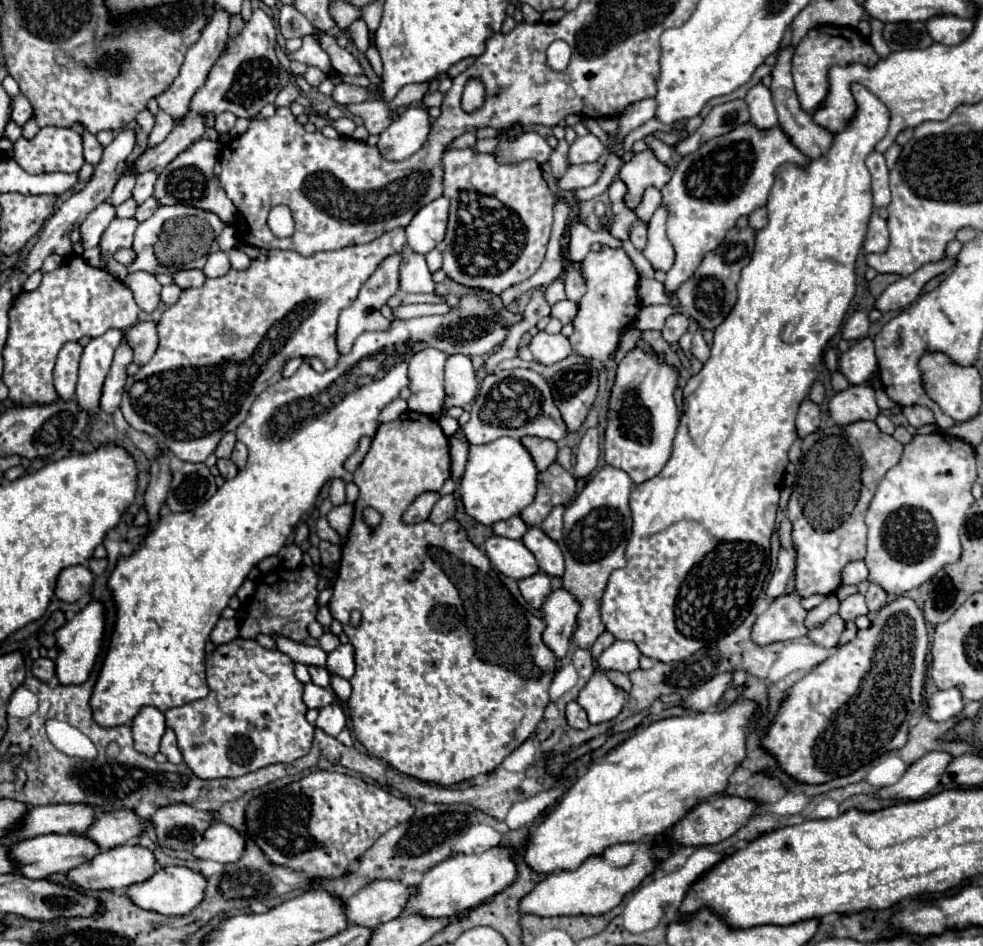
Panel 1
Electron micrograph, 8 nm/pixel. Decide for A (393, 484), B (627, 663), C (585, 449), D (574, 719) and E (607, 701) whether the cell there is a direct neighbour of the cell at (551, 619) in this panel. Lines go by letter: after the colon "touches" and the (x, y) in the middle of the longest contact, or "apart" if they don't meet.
A: touches (544, 641)
B: apart
C: apart
D: apart
E: apart

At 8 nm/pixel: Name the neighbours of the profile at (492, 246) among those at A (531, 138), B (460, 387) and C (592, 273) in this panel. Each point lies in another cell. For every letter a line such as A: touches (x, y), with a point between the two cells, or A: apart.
A: touches (513, 163)
B: apart
C: apart

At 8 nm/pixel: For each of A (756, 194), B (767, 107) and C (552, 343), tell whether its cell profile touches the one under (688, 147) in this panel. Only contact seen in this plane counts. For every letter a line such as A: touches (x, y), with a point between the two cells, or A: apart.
A: touches (713, 137)
B: touches (748, 108)
C: apart

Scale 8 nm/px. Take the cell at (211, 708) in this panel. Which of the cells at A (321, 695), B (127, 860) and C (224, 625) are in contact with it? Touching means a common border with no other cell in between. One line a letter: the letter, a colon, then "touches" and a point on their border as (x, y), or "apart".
A: touches (302, 697)
B: apart
C: touches (228, 642)

